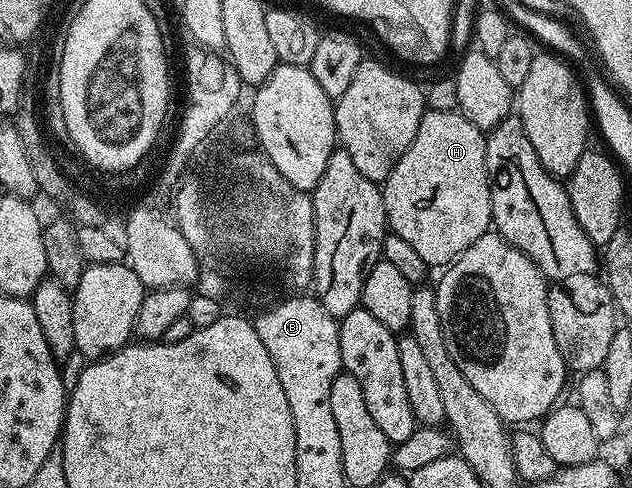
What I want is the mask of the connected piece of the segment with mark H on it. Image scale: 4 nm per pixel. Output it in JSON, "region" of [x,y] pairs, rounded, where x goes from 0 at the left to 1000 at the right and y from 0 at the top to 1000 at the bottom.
{"region":[[[676,227],[658,285],[603,373],[616,475],[641,490],[677,547],[704,547],[777,467],[778,416],[764,266],[720,227]]]}

